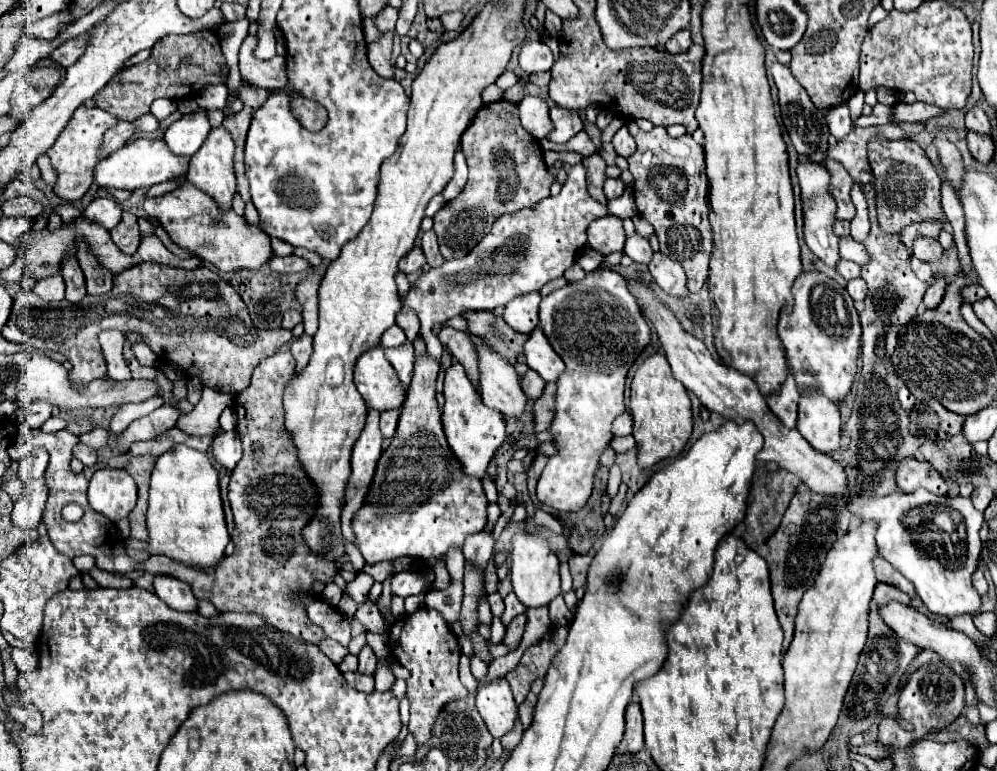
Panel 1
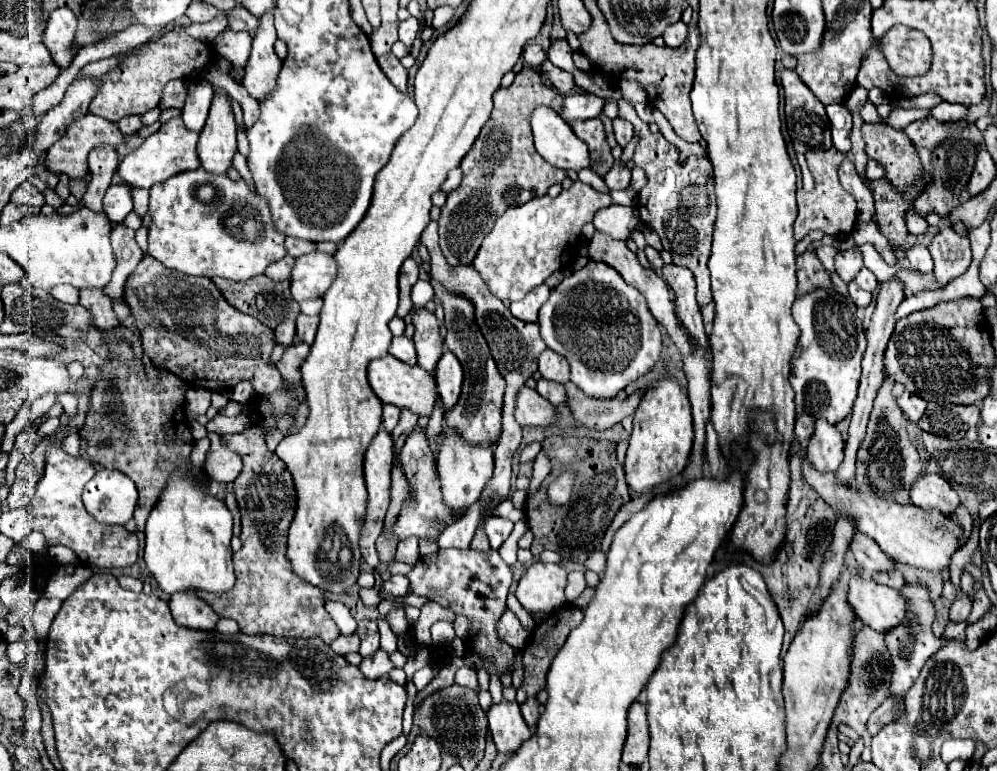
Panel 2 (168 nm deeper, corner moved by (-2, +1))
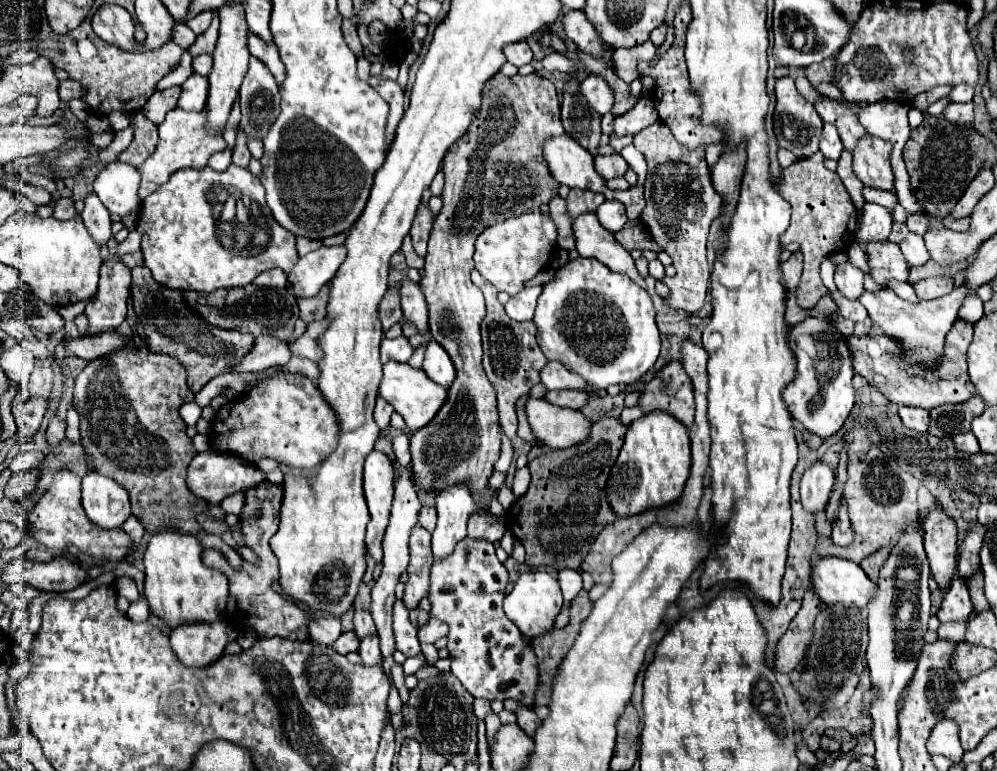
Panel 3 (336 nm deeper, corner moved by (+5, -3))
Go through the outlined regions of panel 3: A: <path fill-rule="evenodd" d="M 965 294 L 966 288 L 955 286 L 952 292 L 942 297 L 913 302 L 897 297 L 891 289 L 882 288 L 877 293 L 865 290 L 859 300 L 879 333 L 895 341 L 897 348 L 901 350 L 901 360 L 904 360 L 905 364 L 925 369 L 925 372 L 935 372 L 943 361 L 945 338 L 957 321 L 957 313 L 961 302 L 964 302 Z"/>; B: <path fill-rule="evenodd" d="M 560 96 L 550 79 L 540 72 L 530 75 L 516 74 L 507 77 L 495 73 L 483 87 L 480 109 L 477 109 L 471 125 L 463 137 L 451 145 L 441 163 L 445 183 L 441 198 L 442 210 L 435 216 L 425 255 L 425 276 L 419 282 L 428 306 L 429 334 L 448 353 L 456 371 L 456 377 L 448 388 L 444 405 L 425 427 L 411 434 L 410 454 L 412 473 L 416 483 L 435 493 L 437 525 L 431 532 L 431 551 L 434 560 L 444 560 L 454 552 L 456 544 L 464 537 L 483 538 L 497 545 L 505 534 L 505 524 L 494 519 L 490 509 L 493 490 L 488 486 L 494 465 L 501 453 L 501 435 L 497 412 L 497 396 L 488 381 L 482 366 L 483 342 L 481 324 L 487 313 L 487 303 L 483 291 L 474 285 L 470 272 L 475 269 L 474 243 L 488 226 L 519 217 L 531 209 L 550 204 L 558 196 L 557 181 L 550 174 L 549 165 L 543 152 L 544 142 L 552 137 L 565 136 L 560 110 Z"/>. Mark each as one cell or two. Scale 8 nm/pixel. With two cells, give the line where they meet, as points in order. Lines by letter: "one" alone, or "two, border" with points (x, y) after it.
A: one
B: two, border (436, 494), (452, 483), (463, 481), (468, 486), (476, 509), (466, 521), (467, 535)

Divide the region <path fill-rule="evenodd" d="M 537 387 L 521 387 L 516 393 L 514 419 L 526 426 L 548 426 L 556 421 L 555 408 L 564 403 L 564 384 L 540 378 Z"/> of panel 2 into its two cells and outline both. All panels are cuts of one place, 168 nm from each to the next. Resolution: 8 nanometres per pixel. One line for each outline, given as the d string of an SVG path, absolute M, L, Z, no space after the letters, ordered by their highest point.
M540 378L536 383L537 387L535 387L535 390L539 393L539 395L541 395L541 397L547 399L549 403L554 406L564 403L564 384L544 378Z
M524 386L516 393L514 419L522 427L548 426L557 419L555 408L535 389Z

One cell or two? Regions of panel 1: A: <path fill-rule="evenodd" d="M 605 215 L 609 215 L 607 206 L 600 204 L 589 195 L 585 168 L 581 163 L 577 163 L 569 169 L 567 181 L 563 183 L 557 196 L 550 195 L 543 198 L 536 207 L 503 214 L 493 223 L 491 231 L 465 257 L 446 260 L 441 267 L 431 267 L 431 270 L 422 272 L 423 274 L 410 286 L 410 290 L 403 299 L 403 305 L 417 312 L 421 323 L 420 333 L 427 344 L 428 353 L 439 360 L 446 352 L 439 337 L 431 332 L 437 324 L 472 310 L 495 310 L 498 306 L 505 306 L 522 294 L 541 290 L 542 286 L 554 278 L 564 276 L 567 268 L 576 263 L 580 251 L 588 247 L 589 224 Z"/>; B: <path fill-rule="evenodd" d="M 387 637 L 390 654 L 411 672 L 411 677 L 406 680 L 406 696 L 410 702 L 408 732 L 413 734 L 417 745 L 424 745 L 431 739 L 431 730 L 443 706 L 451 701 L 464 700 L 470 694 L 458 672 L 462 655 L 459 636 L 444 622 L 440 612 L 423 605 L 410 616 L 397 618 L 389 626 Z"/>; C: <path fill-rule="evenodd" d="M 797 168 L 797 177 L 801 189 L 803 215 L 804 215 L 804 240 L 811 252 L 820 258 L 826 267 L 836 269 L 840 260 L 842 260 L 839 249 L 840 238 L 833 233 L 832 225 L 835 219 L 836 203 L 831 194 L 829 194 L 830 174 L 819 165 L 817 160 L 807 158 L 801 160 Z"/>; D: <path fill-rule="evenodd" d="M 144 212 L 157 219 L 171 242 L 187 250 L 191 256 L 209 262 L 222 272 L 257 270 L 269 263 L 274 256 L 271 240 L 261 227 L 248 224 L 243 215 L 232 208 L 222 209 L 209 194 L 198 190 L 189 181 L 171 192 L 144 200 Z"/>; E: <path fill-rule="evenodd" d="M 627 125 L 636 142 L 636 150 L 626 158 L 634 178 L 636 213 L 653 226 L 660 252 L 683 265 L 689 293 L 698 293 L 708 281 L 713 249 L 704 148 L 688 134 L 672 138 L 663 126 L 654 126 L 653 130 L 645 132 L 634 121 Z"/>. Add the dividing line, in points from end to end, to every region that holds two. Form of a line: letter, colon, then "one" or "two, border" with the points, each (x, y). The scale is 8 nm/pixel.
A: one
B: one
C: one
D: one
E: one

